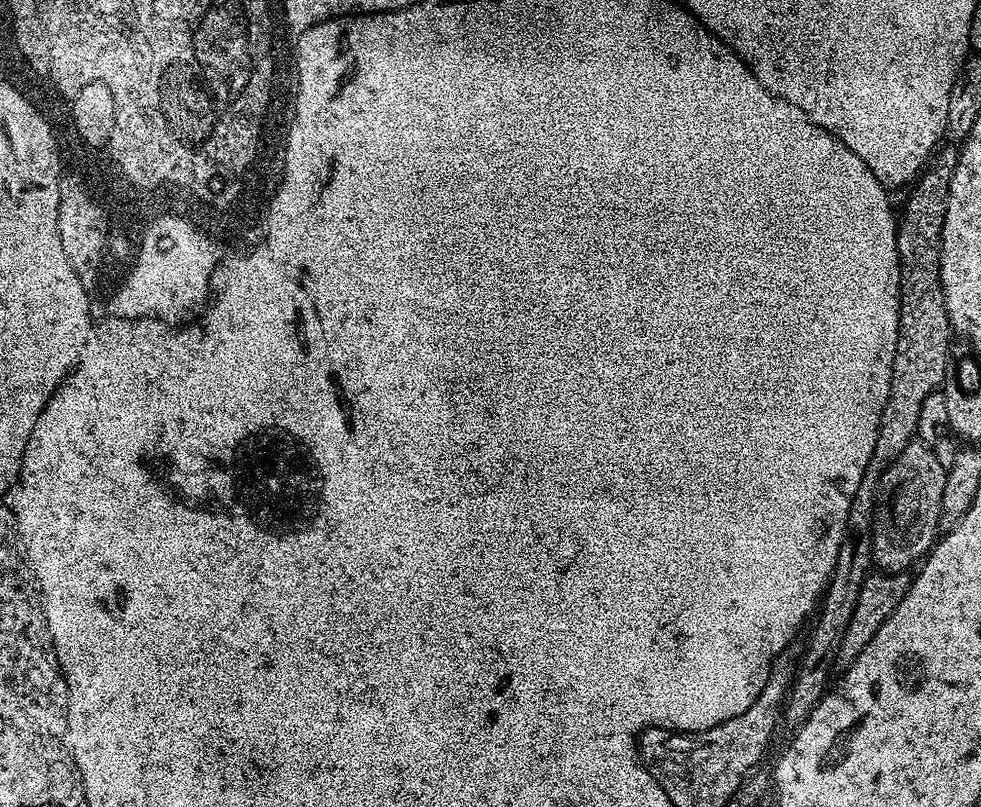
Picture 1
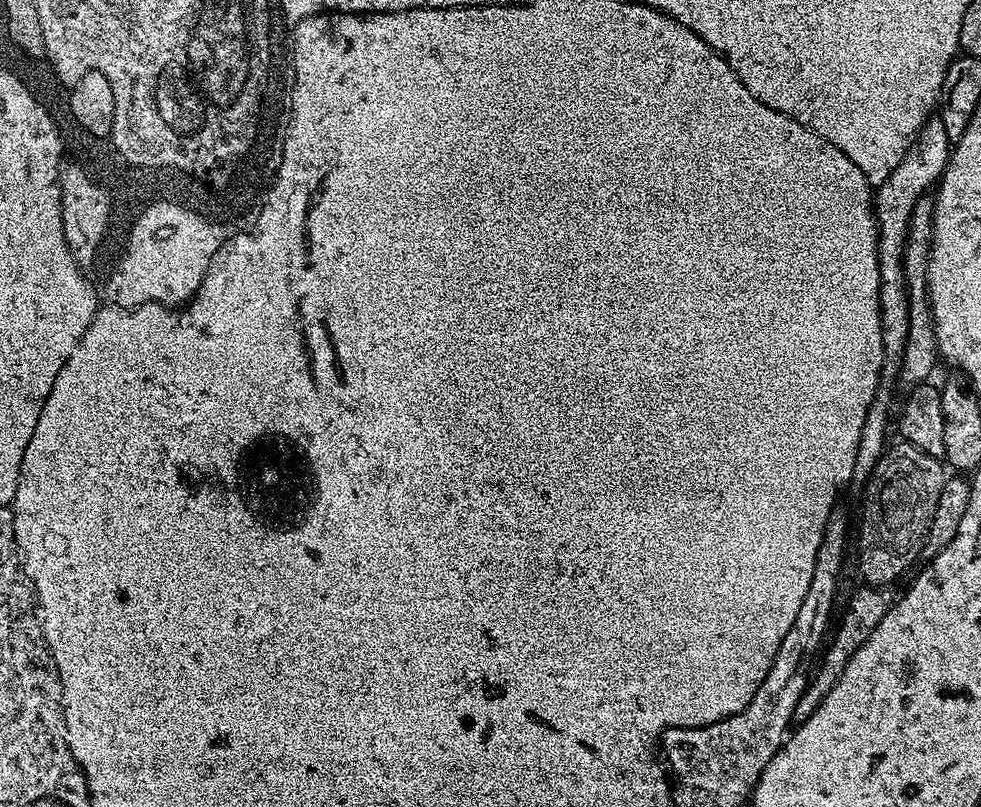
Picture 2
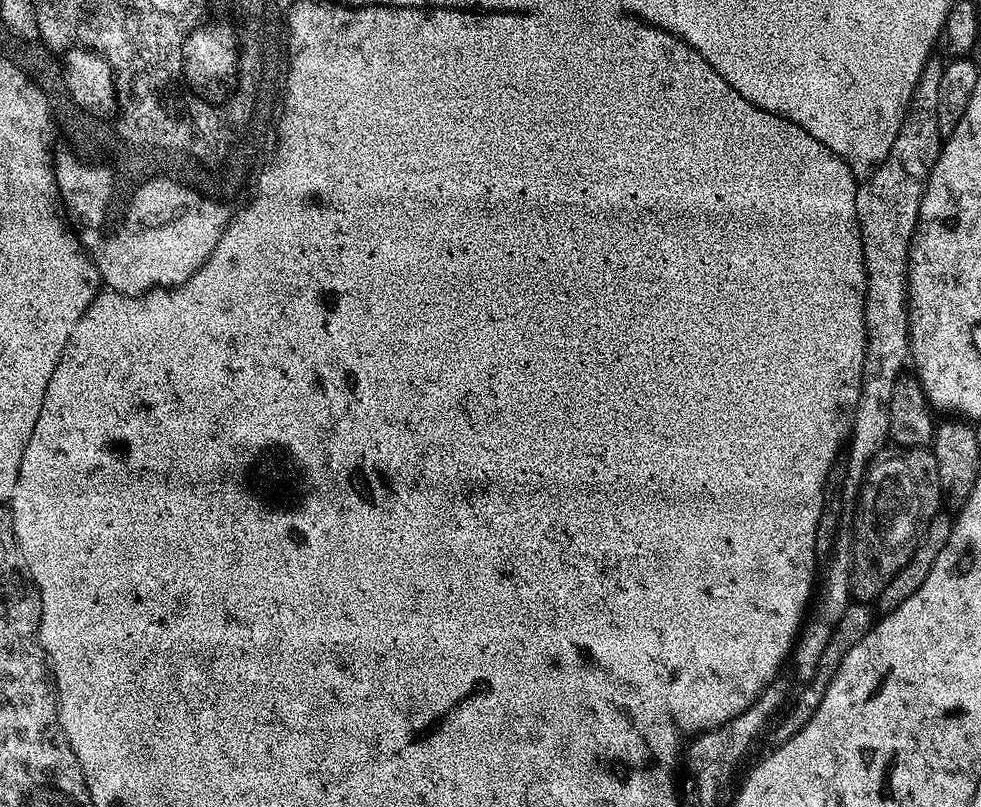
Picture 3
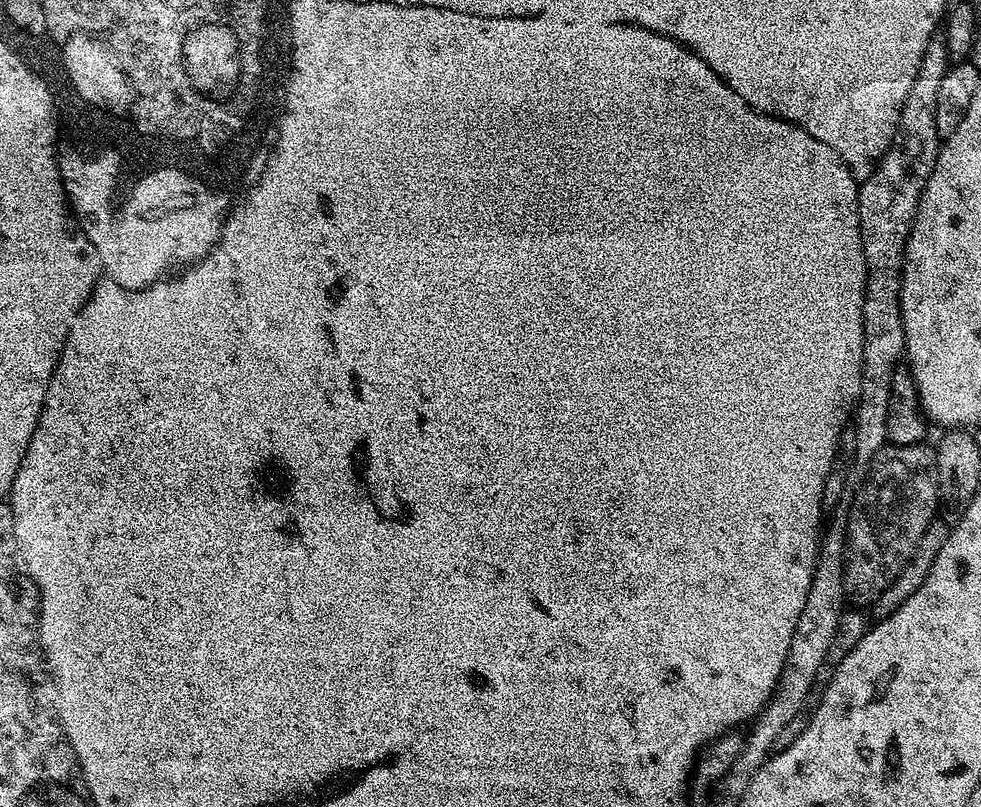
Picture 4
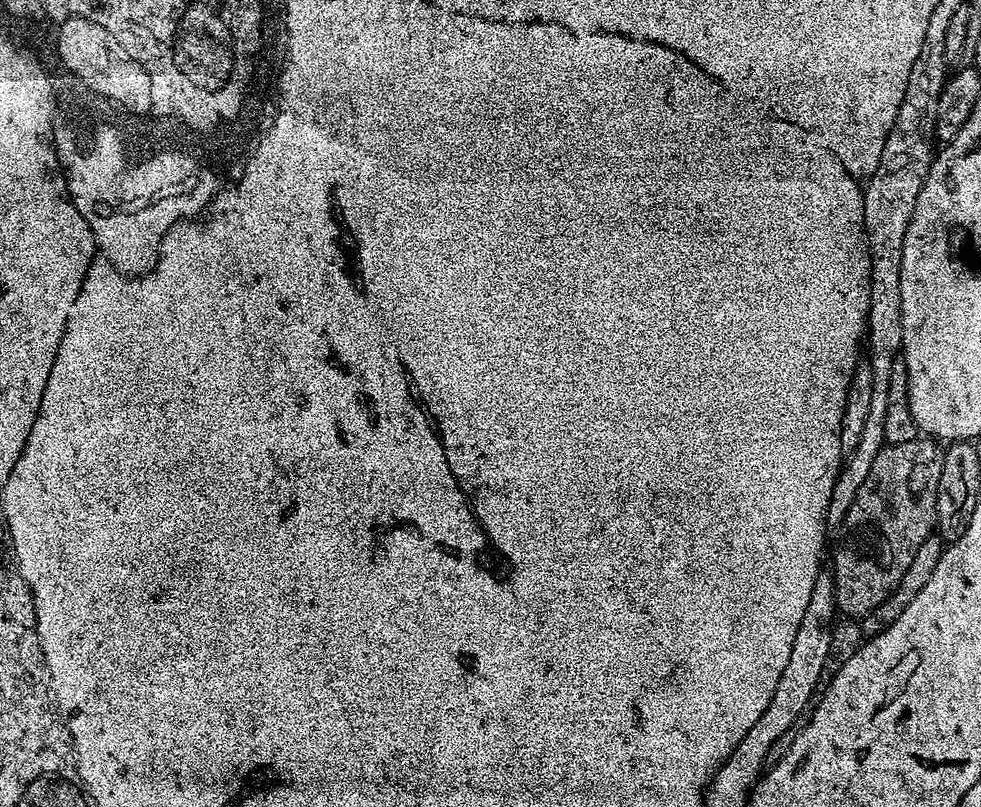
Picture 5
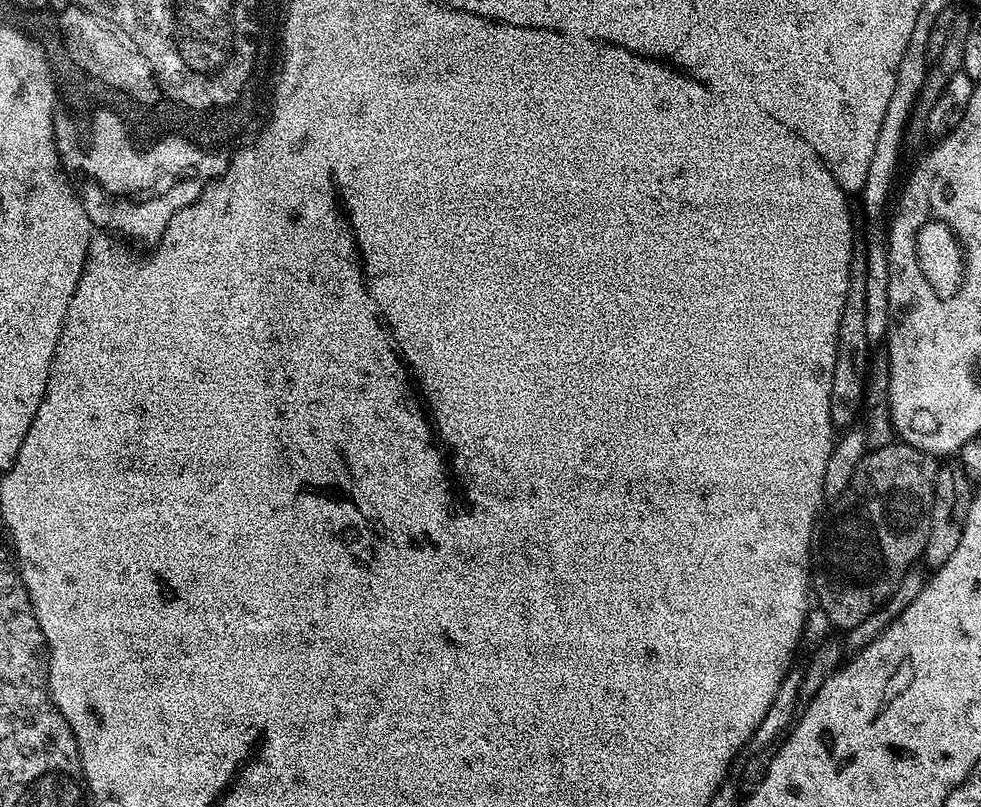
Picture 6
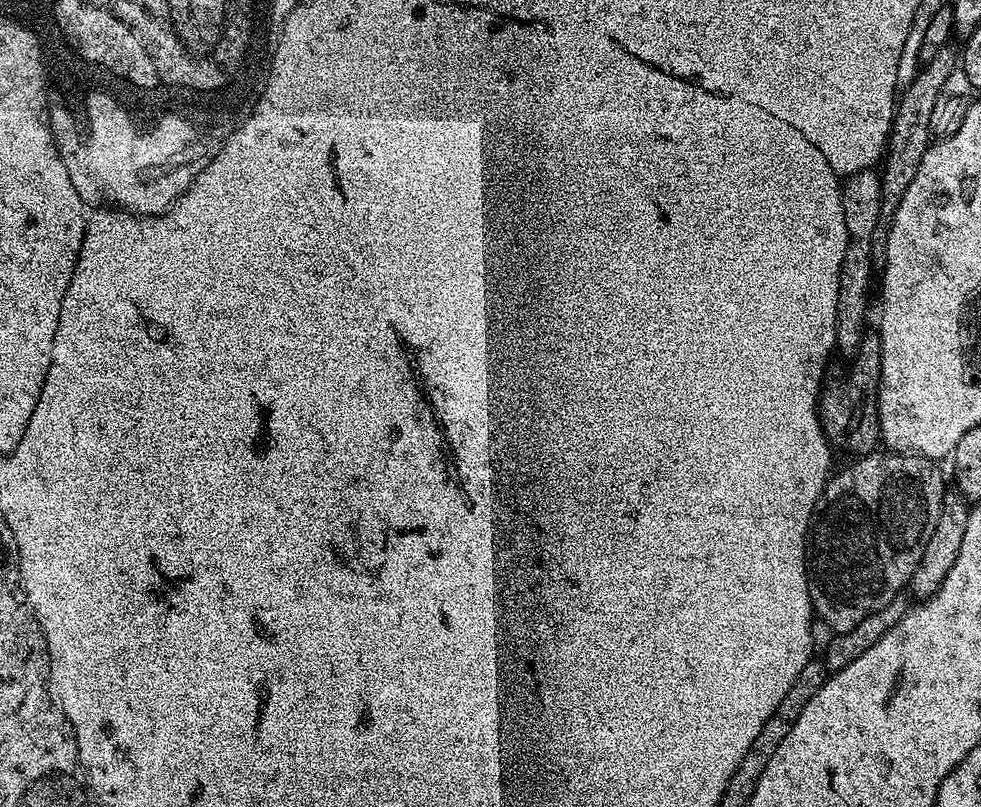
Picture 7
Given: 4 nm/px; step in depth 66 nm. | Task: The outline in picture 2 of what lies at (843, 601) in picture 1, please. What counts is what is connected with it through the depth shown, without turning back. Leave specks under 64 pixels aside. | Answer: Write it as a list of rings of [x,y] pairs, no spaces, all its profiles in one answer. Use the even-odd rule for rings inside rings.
[[[925,194],[914,206],[910,214],[908,237],[904,243],[904,284],[908,288],[908,333],[904,352],[898,361],[899,383],[915,386],[929,379],[932,367],[938,364],[938,353],[934,343],[934,333],[930,319],[928,302],[928,261],[932,259],[932,223],[936,209],[933,197]]]

